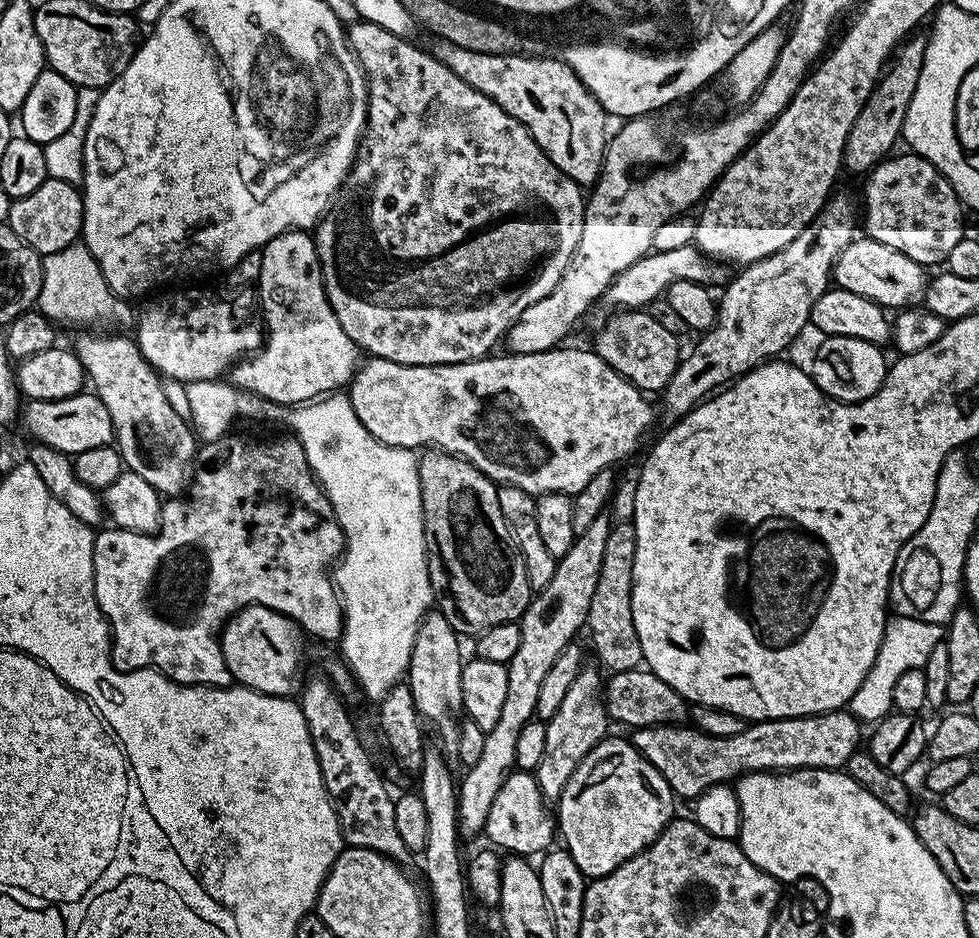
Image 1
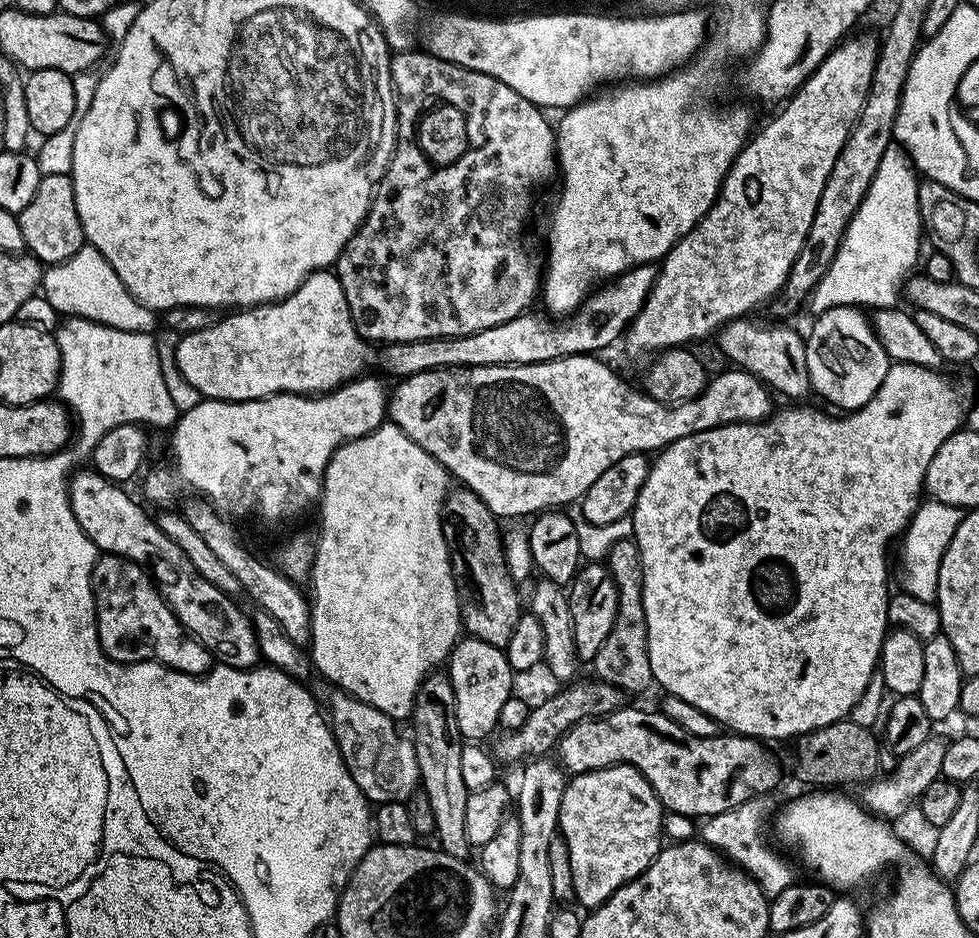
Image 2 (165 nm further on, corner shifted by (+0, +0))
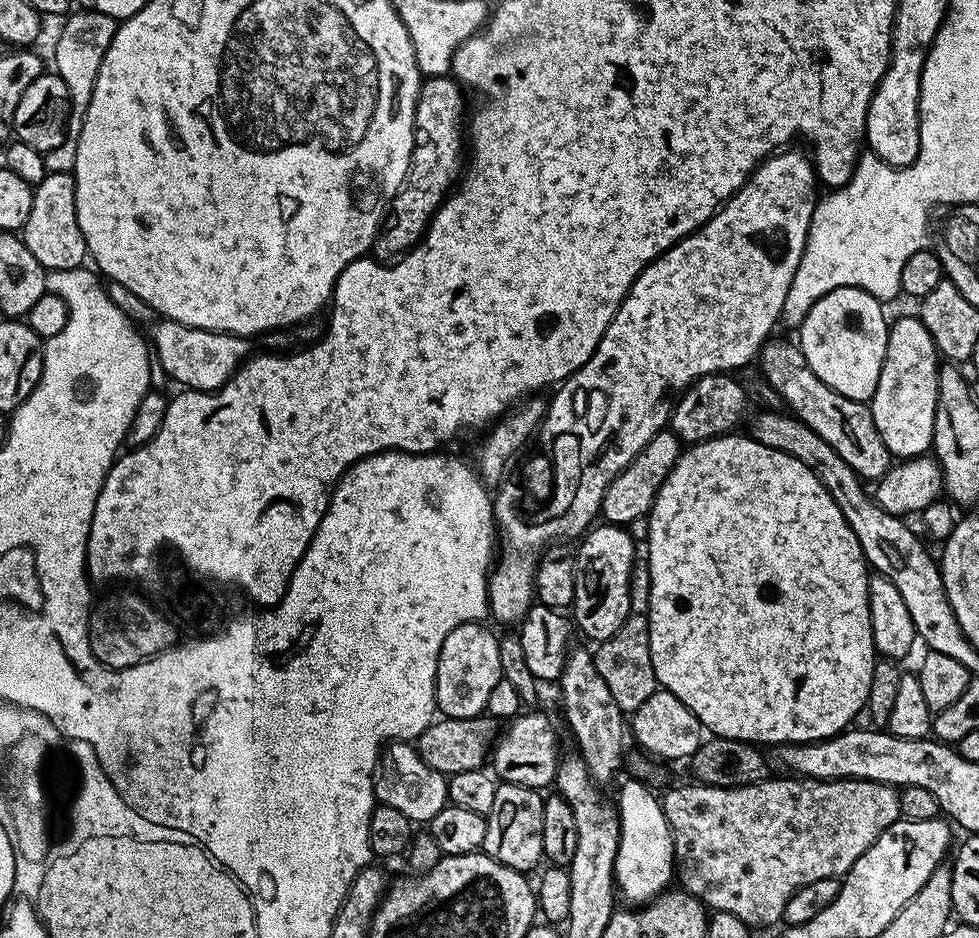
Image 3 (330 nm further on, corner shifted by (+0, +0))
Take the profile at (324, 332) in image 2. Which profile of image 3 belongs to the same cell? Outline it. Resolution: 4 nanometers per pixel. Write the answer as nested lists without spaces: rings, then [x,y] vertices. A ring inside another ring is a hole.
[[[161,319],[151,332],[150,344],[154,349],[155,359],[156,356],[160,359],[165,374],[193,392],[214,392],[221,388],[250,355],[249,341],[243,336],[235,336],[229,332],[191,328],[165,319]]]

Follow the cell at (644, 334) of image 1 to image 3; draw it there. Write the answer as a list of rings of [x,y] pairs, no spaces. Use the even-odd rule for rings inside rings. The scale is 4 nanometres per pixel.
[[[735,375],[701,376],[675,401],[670,428],[676,437],[688,446],[712,440],[715,436],[727,436],[733,430],[739,429],[736,427],[744,416],[744,407],[749,407],[749,404],[744,387],[736,380]]]

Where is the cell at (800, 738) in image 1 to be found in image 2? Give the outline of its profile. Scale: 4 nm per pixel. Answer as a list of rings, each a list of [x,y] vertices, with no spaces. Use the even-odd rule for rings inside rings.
[[[625,706],[612,712],[609,716],[595,716],[592,720],[583,720],[578,722],[573,728],[560,739],[558,743],[558,763],[565,773],[579,774],[582,772],[593,772],[599,768],[614,768],[617,764],[629,764],[632,768],[637,768],[646,778],[646,782],[650,782],[650,786],[654,790],[654,794],[658,794],[660,803],[664,805],[669,813],[677,812],[683,816],[693,818],[707,818],[709,816],[717,816],[726,810],[734,810],[738,806],[742,806],[747,800],[752,800],[755,796],[768,796],[780,784],[780,764],[776,761],[776,756],[771,752],[769,745],[762,740],[753,740],[751,736],[737,736],[735,734],[721,734],[719,736],[695,736],[686,730],[682,730],[682,726],[678,726],[678,722],[670,722],[670,718],[666,718],[664,713],[659,710],[647,712],[644,708],[631,708]]]

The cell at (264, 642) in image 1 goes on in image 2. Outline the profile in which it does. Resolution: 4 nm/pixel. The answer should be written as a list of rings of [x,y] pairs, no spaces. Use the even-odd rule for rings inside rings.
[[[95,470],[80,471],[73,471],[69,479],[68,497],[70,506],[74,510],[74,518],[78,518],[78,526],[82,526],[86,538],[90,538],[90,542],[94,542],[94,546],[101,553],[121,556],[145,569],[173,614],[179,618],[185,632],[193,636],[206,651],[212,653],[221,665],[245,670],[257,667],[261,659],[260,647],[256,641],[256,631],[252,628],[249,613],[247,611],[244,613],[235,604],[237,601],[233,597],[218,590],[218,586],[214,586],[206,578],[199,576],[196,567],[188,561],[188,555],[182,550],[182,546],[178,546],[174,538],[166,538],[166,534],[162,534],[162,530],[156,525],[155,519],[151,515],[148,517],[147,510],[130,493],[123,492],[120,489],[123,487],[119,483],[108,480],[101,472]]]

